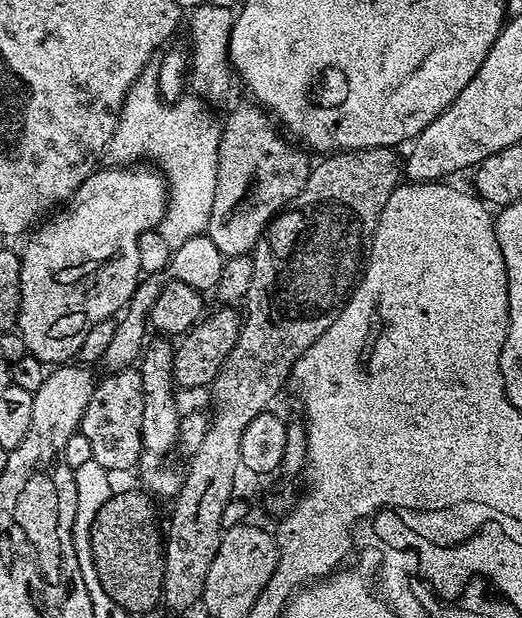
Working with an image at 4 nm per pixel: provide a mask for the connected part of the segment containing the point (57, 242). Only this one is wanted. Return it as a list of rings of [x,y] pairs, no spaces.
[[[106,166],[106,169],[103,167],[95,170],[71,194],[69,200],[29,233],[30,241],[27,242],[26,249],[21,249],[22,297],[18,307],[16,331],[26,343],[27,353],[46,366],[61,366],[73,361],[79,355],[81,344],[92,326],[117,317],[130,303],[143,275],[140,264],[140,234],[161,225],[166,213],[168,185],[161,172],[149,172],[146,168],[138,167]]]

